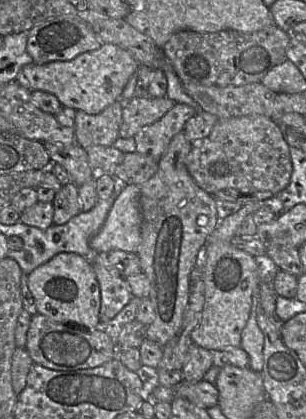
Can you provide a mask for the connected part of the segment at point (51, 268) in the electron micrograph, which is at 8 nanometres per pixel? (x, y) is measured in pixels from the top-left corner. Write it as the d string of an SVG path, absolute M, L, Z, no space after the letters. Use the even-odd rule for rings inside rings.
M59 253L34 269L27 282L39 314L55 323L96 330L101 305L100 286L92 263L84 257L75 253Z

